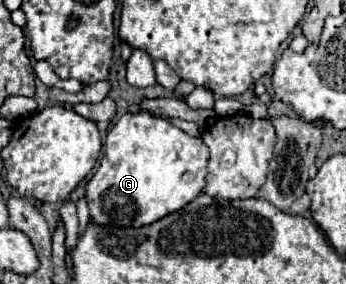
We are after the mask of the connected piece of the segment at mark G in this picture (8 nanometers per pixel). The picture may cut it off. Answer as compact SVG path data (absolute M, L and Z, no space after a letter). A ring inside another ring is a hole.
M146 111L138 115L122 115L118 123L110 129L104 145L104 159L86 185L86 201L90 207L92 223L104 227L144 227L160 221L162 217L188 205L194 197L198 197L204 191L208 175L206 161L208 147L200 137L190 137L182 129Z

